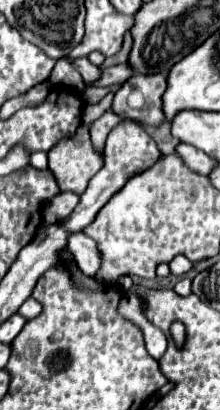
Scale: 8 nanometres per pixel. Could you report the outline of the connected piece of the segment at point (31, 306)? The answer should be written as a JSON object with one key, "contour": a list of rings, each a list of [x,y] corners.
{"contour":[[[28,298],[22,306],[20,306],[20,310],[18,310],[18,314],[24,314],[24,318],[36,318],[38,314],[42,312],[42,304],[38,304],[34,298]]]}

